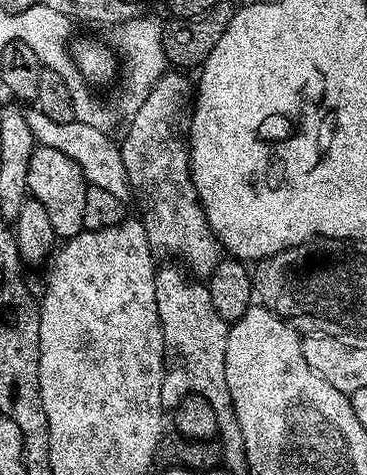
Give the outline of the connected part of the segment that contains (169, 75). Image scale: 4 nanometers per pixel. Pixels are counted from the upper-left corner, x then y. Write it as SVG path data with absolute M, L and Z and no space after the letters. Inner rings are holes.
M168 71L153 83L149 95L134 106L132 113L135 114L127 125L119 150L121 159L125 159L125 175L129 175L134 204L143 208L141 220L152 254L159 259L180 257L196 278L207 279L221 260L221 246L209 227L205 211L199 206L191 178L189 134L193 81L187 77L190 76L183 71Z

